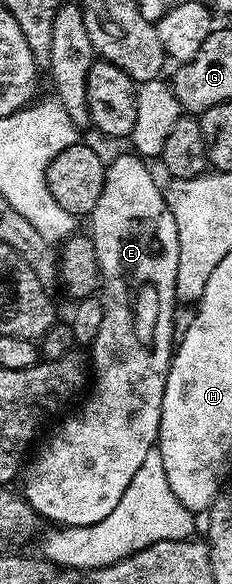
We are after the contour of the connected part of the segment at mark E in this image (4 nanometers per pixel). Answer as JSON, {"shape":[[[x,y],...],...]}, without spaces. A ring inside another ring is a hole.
{"shape":[[[138,154],[131,156],[119,156],[115,161],[107,164],[107,173],[105,174],[105,186],[101,190],[101,198],[97,198],[97,206],[93,206],[89,223],[89,235],[91,241],[95,243],[95,253],[99,263],[99,275],[101,277],[102,291],[107,291],[107,296],[102,297],[103,317],[101,318],[101,330],[97,332],[97,338],[93,347],[90,349],[89,356],[93,361],[93,388],[95,384],[95,393],[83,404],[83,409],[76,416],[71,416],[68,420],[63,420],[59,424],[59,429],[47,440],[47,445],[35,456],[35,461],[28,463],[22,469],[21,481],[23,488],[21,495],[27,500],[29,506],[35,510],[44,521],[51,522],[57,520],[61,526],[70,526],[72,528],[84,528],[90,524],[101,522],[101,518],[109,518],[113,510],[117,510],[117,502],[121,502],[121,494],[133,482],[133,474],[141,470],[145,458],[156,447],[159,438],[159,423],[161,422],[161,402],[165,394],[165,382],[167,381],[167,371],[171,368],[173,357],[173,345],[176,343],[173,338],[173,320],[177,317],[175,303],[177,297],[175,287],[177,286],[177,258],[179,257],[179,243],[177,242],[177,222],[173,222],[173,214],[167,205],[167,198],[164,189],[159,188],[155,181],[153,173],[147,169],[148,161]]]}

